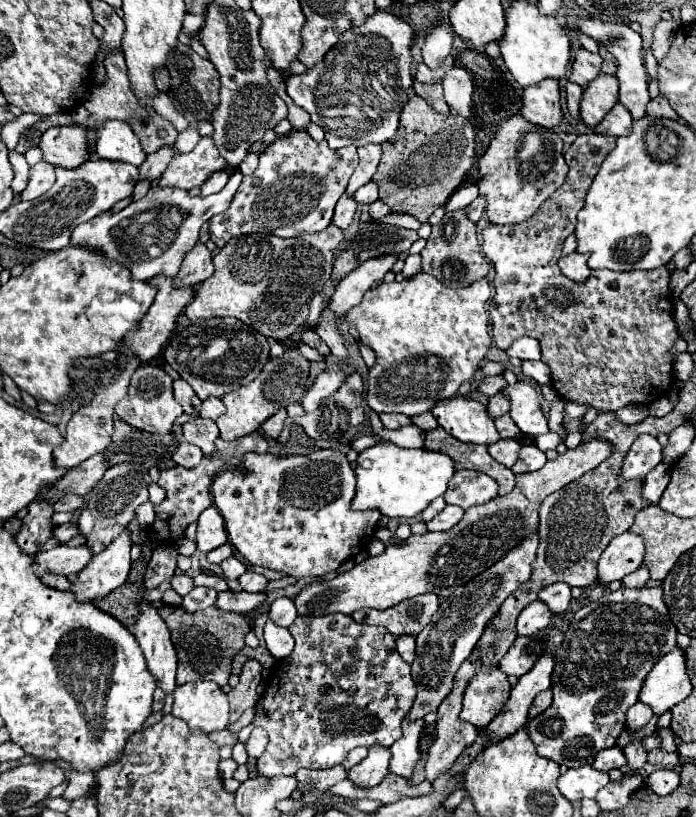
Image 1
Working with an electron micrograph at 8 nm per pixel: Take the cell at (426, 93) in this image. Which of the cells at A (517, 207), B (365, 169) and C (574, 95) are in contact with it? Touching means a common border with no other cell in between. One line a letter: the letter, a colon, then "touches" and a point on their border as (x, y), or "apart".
A: apart
B: apart
C: apart

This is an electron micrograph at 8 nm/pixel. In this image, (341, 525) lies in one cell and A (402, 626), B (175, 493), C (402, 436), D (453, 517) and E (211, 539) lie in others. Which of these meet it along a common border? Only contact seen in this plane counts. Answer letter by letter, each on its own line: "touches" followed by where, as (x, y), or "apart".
A: apart
B: touches (231, 466)
C: apart
D: apart
E: touches (223, 521)

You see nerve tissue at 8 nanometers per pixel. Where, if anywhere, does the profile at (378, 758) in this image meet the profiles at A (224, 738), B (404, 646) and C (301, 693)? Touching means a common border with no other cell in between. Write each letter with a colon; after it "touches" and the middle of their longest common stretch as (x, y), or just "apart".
A: apart
B: apart
C: touches (379, 745)

